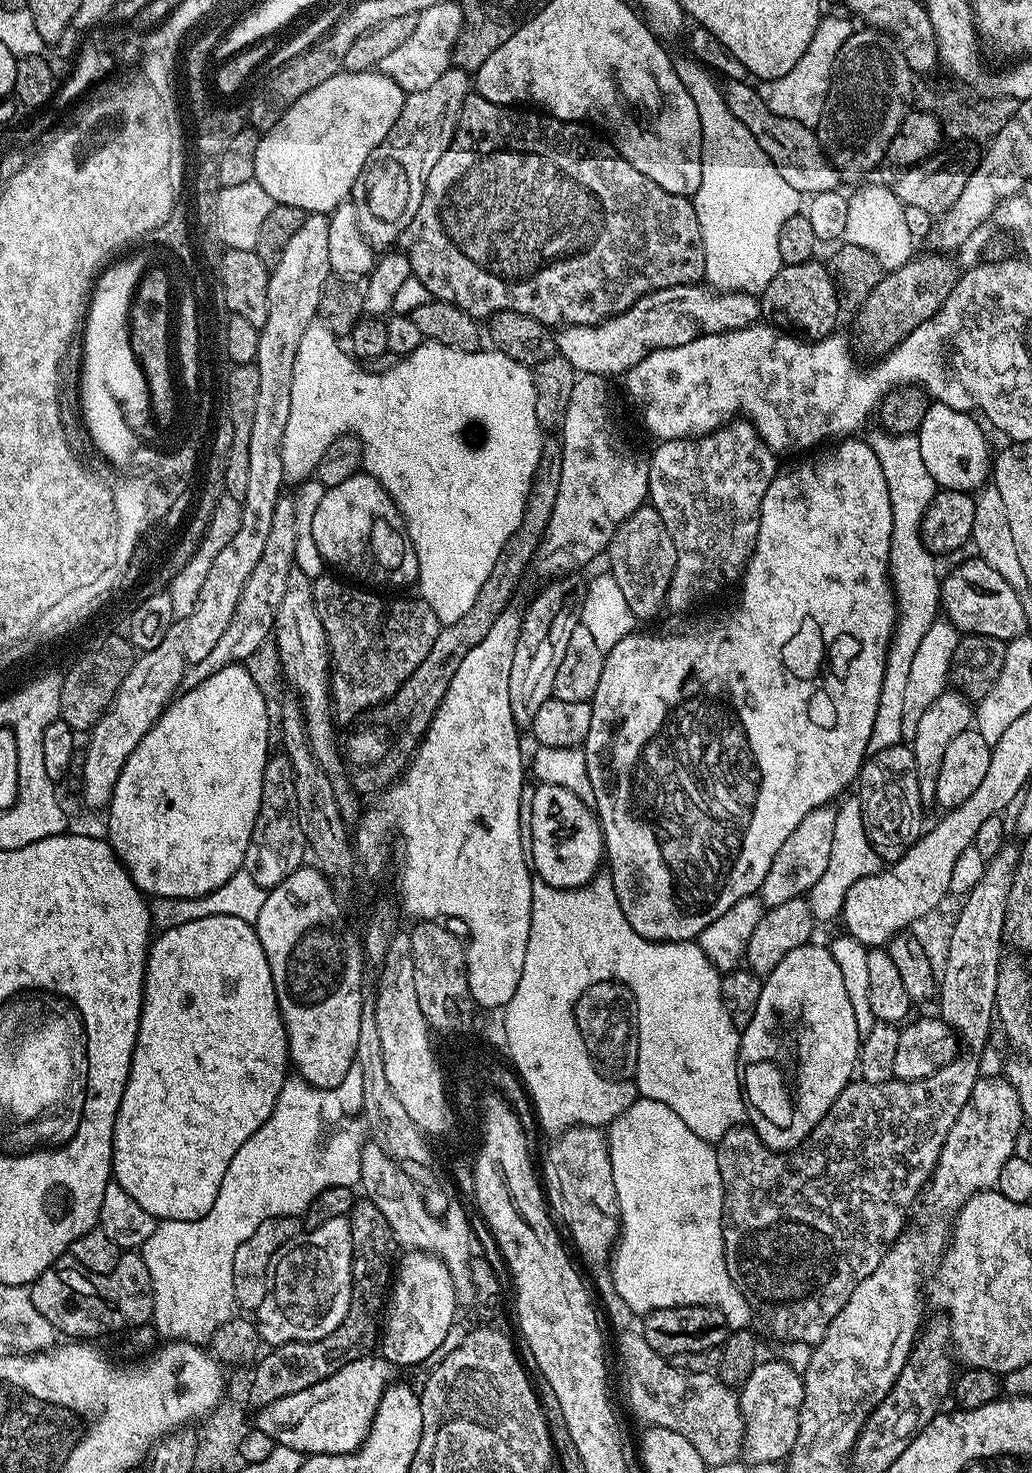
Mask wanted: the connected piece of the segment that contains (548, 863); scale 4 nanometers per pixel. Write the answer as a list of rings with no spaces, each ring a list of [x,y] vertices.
[[[535,785],[532,798],[530,864],[535,875],[555,888],[577,888],[589,883],[601,871],[605,859],[604,833],[593,809],[562,786]]]

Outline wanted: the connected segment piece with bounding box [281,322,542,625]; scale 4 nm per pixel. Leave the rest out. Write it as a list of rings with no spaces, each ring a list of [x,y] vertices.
[[[316,322],[311,328],[302,334],[302,342],[298,346],[298,356],[294,362],[294,382],[290,386],[290,419],[286,422],[286,434],[282,438],[282,466],[284,467],[285,481],[304,481],[292,494],[292,505],[295,510],[295,521],[297,523],[297,537],[295,543],[295,567],[303,570],[308,579],[316,579],[325,575],[326,565],[318,548],[314,544],[313,522],[314,513],[318,510],[324,487],[315,478],[309,478],[316,471],[318,458],[326,454],[326,446],[334,442],[336,437],[351,434],[360,441],[362,445],[362,468],[367,475],[374,477],[390,494],[390,498],[396,503],[396,509],[400,511],[400,517],[404,520],[404,527],[408,530],[408,536],[412,539],[414,554],[418,554],[418,566],[420,567],[420,579],[418,581],[419,595],[434,610],[441,625],[453,624],[474,606],[474,598],[478,598],[478,590],[482,590],[482,582],[494,570],[494,562],[498,562],[498,554],[502,554],[502,546],[518,530],[522,522],[522,510],[526,510],[526,498],[531,493],[532,480],[535,478],[535,470],[539,462],[539,454],[542,443],[542,430],[534,430],[534,426],[540,426],[534,422],[536,416],[524,416],[519,410],[518,403],[524,402],[524,398],[514,397],[514,394],[528,394],[536,396],[536,382],[533,373],[525,365],[511,360],[506,355],[501,355],[500,360],[479,360],[476,352],[459,352],[456,348],[447,348],[444,344],[425,342],[417,346],[409,356],[397,359],[396,364],[386,370],[386,374],[374,374],[365,372],[363,367],[347,351],[340,349],[341,341],[328,329],[325,324]]]

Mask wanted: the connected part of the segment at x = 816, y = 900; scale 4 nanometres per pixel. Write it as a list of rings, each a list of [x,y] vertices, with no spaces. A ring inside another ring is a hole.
[[[852,794],[844,805],[836,808],[836,820],[838,826],[834,826],[834,846],[830,846],[830,862],[822,873],[822,878],[818,878],[818,882],[814,882],[814,886],[806,894],[813,921],[816,922],[832,920],[835,916],[837,919],[844,911],[844,899],[850,886],[854,886],[854,882],[862,878],[874,875],[878,870],[878,857],[862,826],[859,795]]]

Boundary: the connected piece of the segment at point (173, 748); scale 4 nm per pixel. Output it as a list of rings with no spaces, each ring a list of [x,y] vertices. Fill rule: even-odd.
[[[233,662],[222,670],[210,674],[198,686],[181,691],[161,712],[156,723],[138,742],[138,746],[126,758],[126,766],[122,766],[122,774],[118,774],[118,782],[114,786],[112,800],[108,803],[108,833],[106,839],[112,845],[118,859],[141,892],[155,898],[198,898],[218,890],[235,872],[244,867],[244,855],[250,846],[250,838],[254,822],[258,818],[258,810],[262,802],[262,778],[266,770],[266,762],[270,755],[268,749],[268,704],[264,701],[264,692],[256,685],[256,680],[244,669],[245,665]]]

